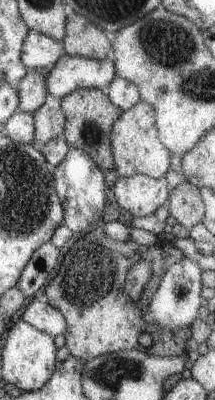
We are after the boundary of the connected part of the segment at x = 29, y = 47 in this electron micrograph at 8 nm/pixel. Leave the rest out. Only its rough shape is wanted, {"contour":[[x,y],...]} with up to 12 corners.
{"contour":[[37,31],[23,40],[21,62],[29,70],[51,69],[62,44]]}

